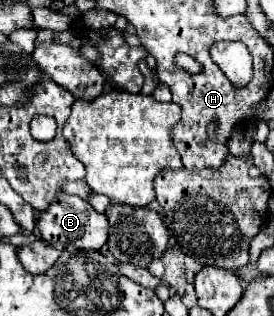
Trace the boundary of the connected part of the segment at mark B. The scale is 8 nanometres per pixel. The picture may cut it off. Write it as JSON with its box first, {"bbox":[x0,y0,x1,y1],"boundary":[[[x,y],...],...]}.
{"bbox":[36,192,108,250],"boundary":[[[60,192],[50,206],[40,212],[36,218],[36,232],[40,234],[42,240],[46,240],[52,246],[74,246],[74,248],[84,248],[84,250],[100,250],[106,244],[108,238],[108,220],[104,214],[98,214],[86,200],[80,196],[70,196]]]}

